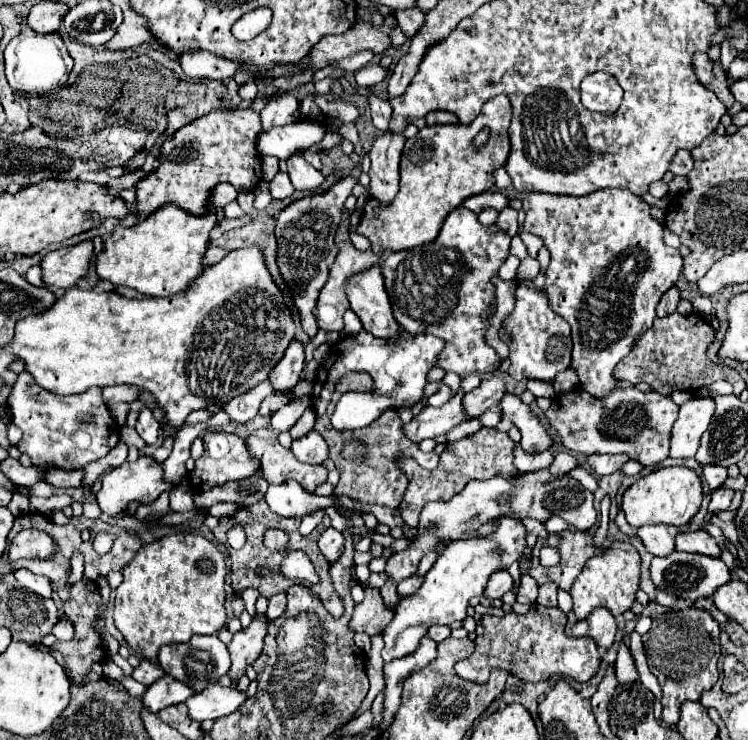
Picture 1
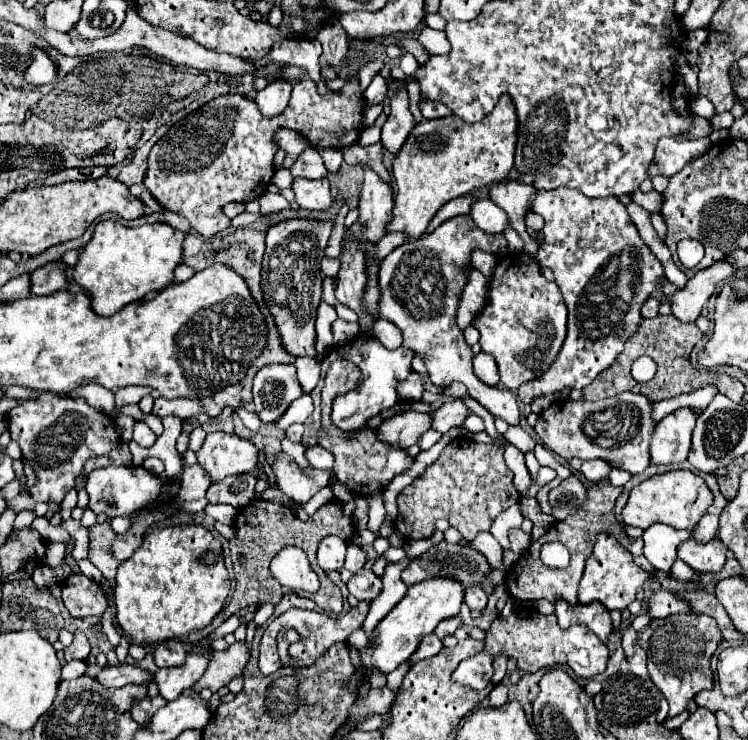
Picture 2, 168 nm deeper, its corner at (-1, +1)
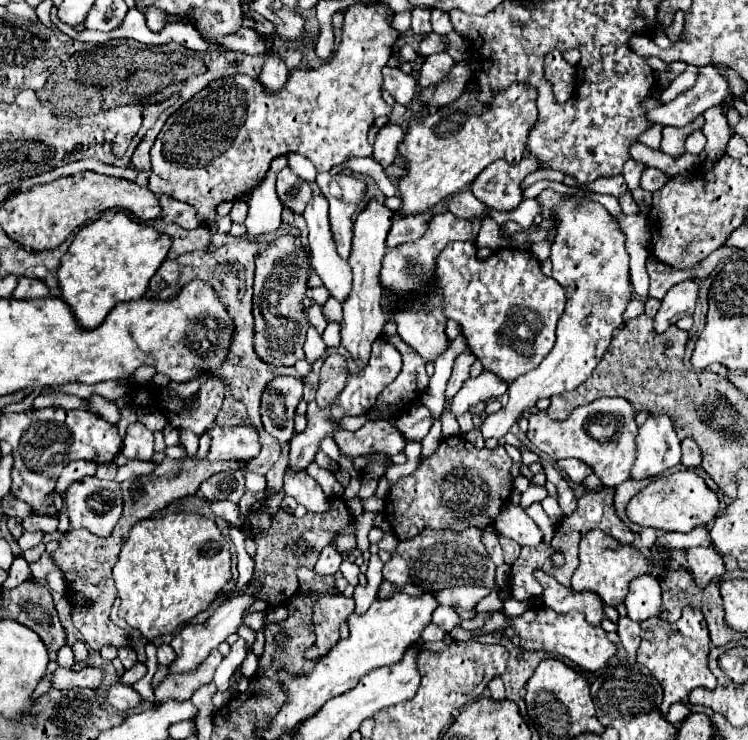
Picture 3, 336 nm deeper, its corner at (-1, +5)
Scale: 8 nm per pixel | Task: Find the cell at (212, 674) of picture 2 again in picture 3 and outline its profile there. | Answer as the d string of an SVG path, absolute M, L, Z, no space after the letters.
M212 650L210 656L204 660L204 664L200 664L200 668L196 668L196 672L180 672L180 676L172 676L168 674L154 690L156 702L164 702L164 700L190 700L192 692L202 686L208 684L220 664L222 656L218 650Z

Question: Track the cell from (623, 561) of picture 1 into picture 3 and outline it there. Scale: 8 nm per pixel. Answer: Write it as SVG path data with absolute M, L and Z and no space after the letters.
M592 530L580 540L580 566L576 568L576 572L572 576L572 588L578 592L582 592L582 590L596 592L604 604L618 606L624 602L630 582L634 578L646 574L648 566L650 566L648 558L634 544L620 544L612 536L608 536L600 530Z

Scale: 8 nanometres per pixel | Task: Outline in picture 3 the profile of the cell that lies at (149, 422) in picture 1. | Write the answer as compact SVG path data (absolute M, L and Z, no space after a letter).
M140 422L130 424L126 428L126 436L122 438L122 450L120 452L130 460L152 460L152 454L154 454L152 432Z

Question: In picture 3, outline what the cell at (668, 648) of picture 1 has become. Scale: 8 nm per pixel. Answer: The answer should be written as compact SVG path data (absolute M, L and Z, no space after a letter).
M686 606L682 616L676 624L672 624L672 632L668 632L668 622L660 618L648 618L640 622L642 630L642 644L638 648L638 662L644 664L652 676L660 682L664 690L664 700L660 704L660 712L666 714L670 704L686 702L690 690L702 688L716 688L716 676L708 668L708 652L710 652L710 636L700 610Z

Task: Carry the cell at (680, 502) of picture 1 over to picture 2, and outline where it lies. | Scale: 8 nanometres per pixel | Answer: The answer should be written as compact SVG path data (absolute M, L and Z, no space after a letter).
M670 470L656 474L632 488L628 502L622 510L622 520L624 524L638 526L642 530L646 530L654 522L664 522L678 530L694 528L700 522L700 518L706 514L706 508L710 504L712 504L712 492L698 474L690 470Z

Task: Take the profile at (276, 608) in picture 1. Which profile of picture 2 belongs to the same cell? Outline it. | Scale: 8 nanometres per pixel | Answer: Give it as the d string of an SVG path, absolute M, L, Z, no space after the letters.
M262 604L262 606L258 606L256 616L254 616L256 626L264 626L264 624L268 622L268 618L274 614L274 608L276 608L276 606L272 606L272 604Z

